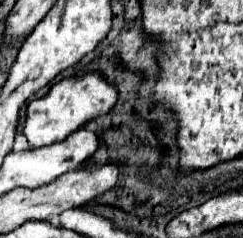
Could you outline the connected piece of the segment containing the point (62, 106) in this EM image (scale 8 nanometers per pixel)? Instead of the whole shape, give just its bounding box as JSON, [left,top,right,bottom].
[24,70,118,148]

